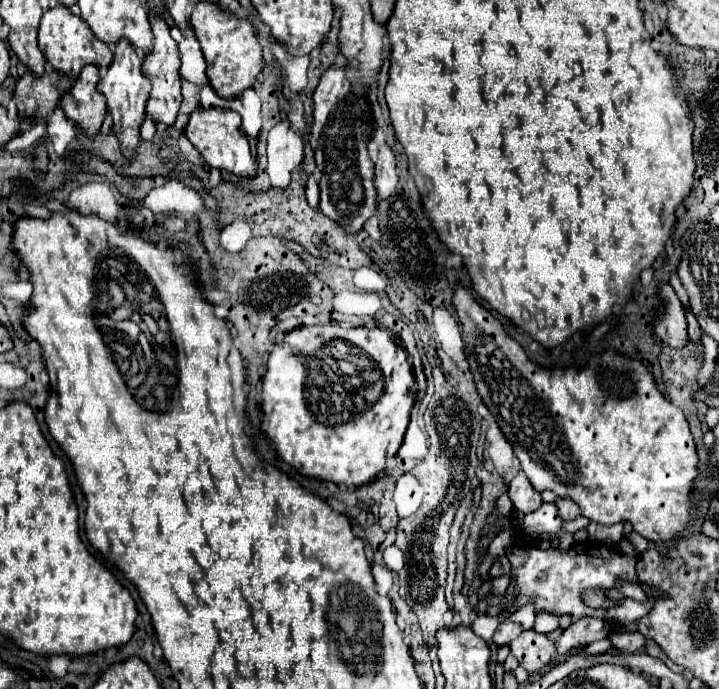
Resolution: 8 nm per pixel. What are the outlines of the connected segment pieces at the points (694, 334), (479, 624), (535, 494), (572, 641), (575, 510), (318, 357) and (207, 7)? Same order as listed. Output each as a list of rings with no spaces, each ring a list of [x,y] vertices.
[[[685,309],[685,317],[687,317],[687,331],[689,331],[689,337],[695,339],[695,343],[701,343],[701,327],[693,315],[691,309]]]
[[[479,615],[473,621],[473,631],[475,631],[477,637],[481,637],[485,641],[491,641],[495,629],[499,627],[499,623],[501,623],[501,617],[499,615]]]
[[[519,471],[517,477],[509,483],[507,495],[513,501],[515,509],[521,511],[521,513],[531,513],[531,511],[535,511],[543,503],[541,501],[541,493],[533,489],[531,481],[527,479],[527,475],[523,471]]]
[[[581,617],[577,621],[573,621],[563,635],[557,639],[557,653],[565,655],[567,651],[571,651],[577,645],[589,645],[593,641],[599,641],[607,635],[607,623],[603,619],[597,617]]]
[[[557,499],[555,505],[559,507],[559,515],[561,515],[563,521],[573,521],[573,519],[577,519],[581,515],[579,505],[575,501],[571,501],[571,499]]]
[[[299,325],[279,339],[267,367],[269,371],[263,375],[261,429],[271,439],[279,457],[299,469],[299,473],[337,485],[365,485],[385,469],[387,457],[399,451],[415,405],[417,387],[405,349],[387,329]]]
[[[197,3],[191,15],[191,25],[201,43],[201,51],[207,61],[207,79],[215,93],[223,99],[233,99],[251,89],[263,69],[263,51],[257,41],[255,27],[245,19],[219,11],[215,3]]]

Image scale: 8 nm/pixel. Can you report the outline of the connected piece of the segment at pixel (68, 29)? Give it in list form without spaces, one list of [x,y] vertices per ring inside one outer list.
[[[57,5],[53,9],[47,9],[43,13],[41,25],[39,25],[39,49],[43,51],[43,55],[47,57],[47,61],[51,63],[51,67],[71,79],[75,79],[83,65],[87,63],[95,63],[97,67],[105,67],[113,61],[113,53],[109,49],[107,43],[99,41],[93,31],[89,29],[89,25],[75,13],[71,13],[71,9],[67,9],[65,5]]]

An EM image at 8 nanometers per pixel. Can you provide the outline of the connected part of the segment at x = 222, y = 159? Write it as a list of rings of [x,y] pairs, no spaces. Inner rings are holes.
[[[197,109],[191,113],[189,123],[185,127],[187,139],[201,153],[209,167],[219,167],[231,171],[241,177],[253,177],[257,171],[257,157],[251,153],[251,145],[247,135],[241,131],[241,117],[231,109]]]

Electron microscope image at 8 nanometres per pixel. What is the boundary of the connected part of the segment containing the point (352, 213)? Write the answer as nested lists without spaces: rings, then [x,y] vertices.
[[[335,61],[323,75],[313,93],[313,125],[311,145],[315,149],[315,177],[321,189],[321,211],[333,221],[343,223],[351,233],[359,231],[363,223],[373,215],[377,191],[373,185],[373,161],[367,153],[365,127],[363,127],[363,103],[357,95],[351,95],[353,83],[347,79],[347,65]]]

